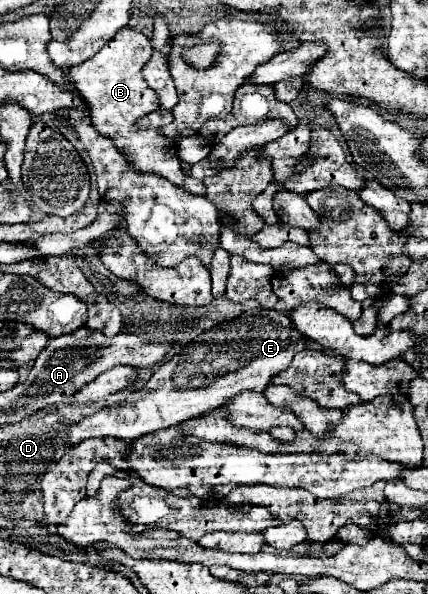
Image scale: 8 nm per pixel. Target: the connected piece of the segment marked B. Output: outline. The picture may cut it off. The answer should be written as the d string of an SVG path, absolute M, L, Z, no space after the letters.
M124 27L110 39L96 55L86 59L80 65L70 67L70 79L76 83L78 93L86 99L90 105L90 119L92 125L106 137L114 139L114 147L128 155L128 159L134 163L138 171L146 173L158 173L166 177L168 181L182 185L188 193L204 195L206 187L202 181L192 179L184 175L180 167L180 159L176 155L176 145L162 137L158 129L136 129L134 121L146 113L158 111L158 95L146 87L146 79L142 79L142 67L148 63L152 55L152 43L150 39L136 31Z

